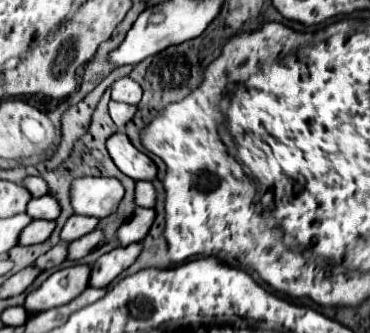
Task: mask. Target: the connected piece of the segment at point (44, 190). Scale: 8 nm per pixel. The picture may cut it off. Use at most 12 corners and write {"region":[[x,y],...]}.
{"region":[[30,177],[24,185],[34,197],[48,195],[48,183],[42,177]]}

